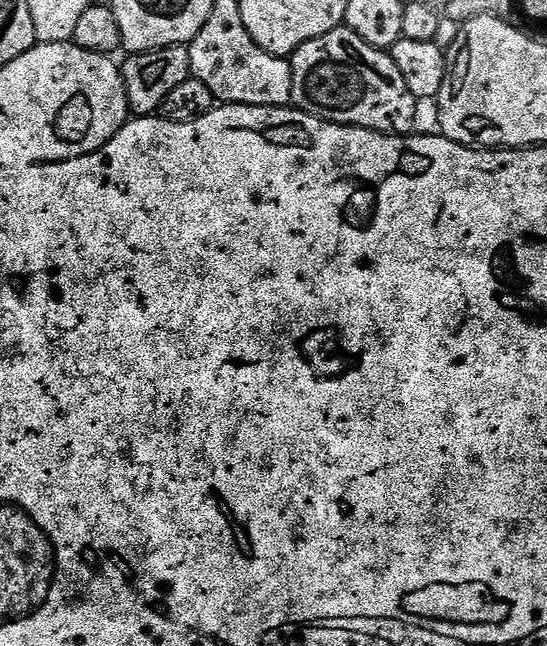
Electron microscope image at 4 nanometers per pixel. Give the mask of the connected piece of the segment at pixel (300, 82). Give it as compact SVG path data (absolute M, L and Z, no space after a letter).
M347 26L307 40L292 53L290 63L292 104L300 111L327 114L333 121L375 132L408 134L413 131L418 101L410 94L410 86L406 86L398 66L394 66L385 49L362 42Z

